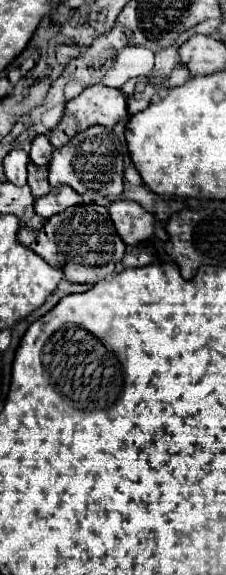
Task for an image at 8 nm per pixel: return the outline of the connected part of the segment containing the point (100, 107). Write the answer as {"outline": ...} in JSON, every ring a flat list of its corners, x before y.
{"outline":[[102,83,98,85,92,85,92,87,86,87,78,97,74,97,72,101,66,103,66,111,64,111,64,117,62,121,52,129,50,133,50,143,54,147,62,147,66,145,76,133,92,127,92,125,104,125,104,127,114,127,120,119,128,117,128,107,126,107,126,99,122,95,120,89,110,89]]}

